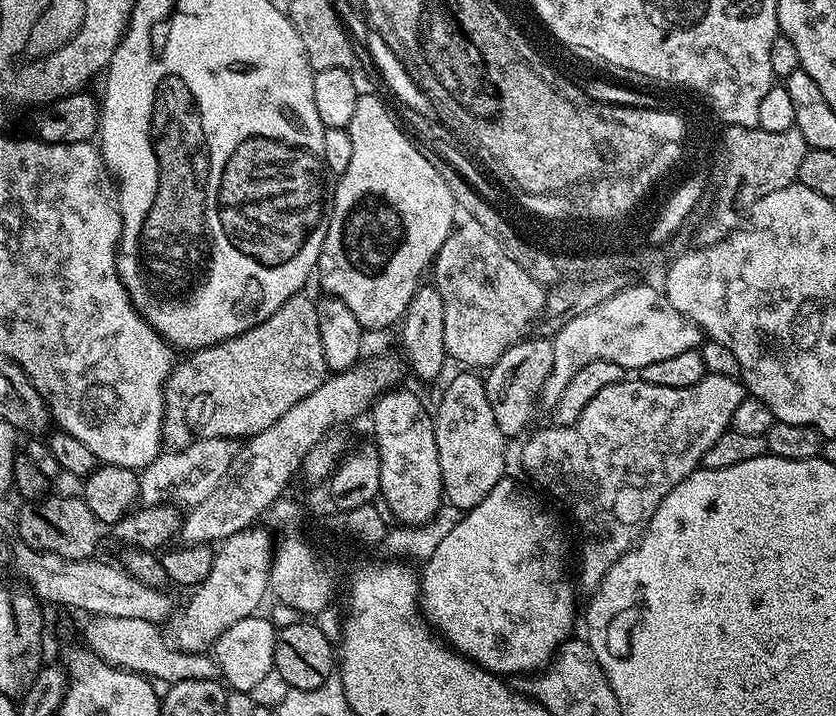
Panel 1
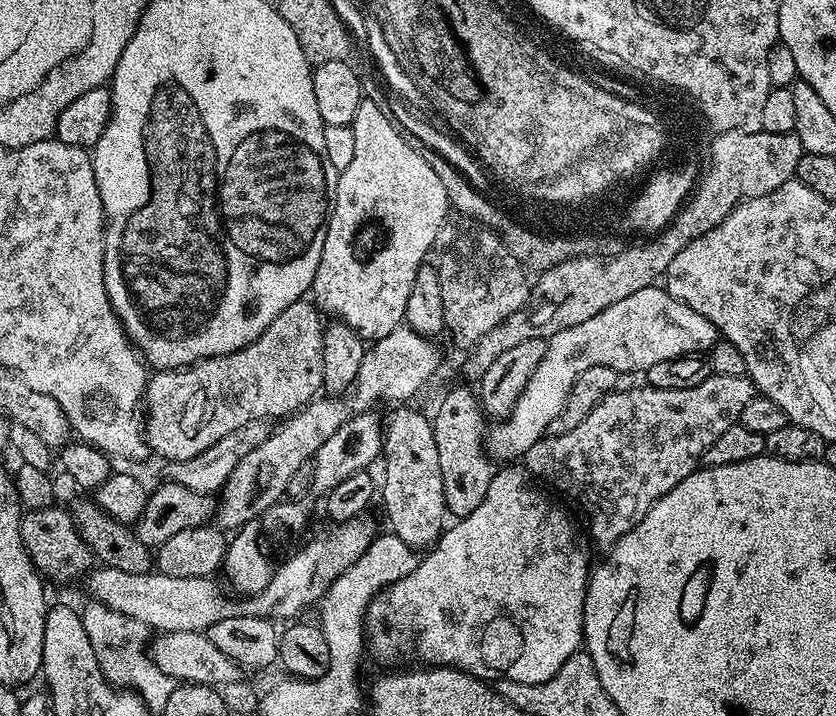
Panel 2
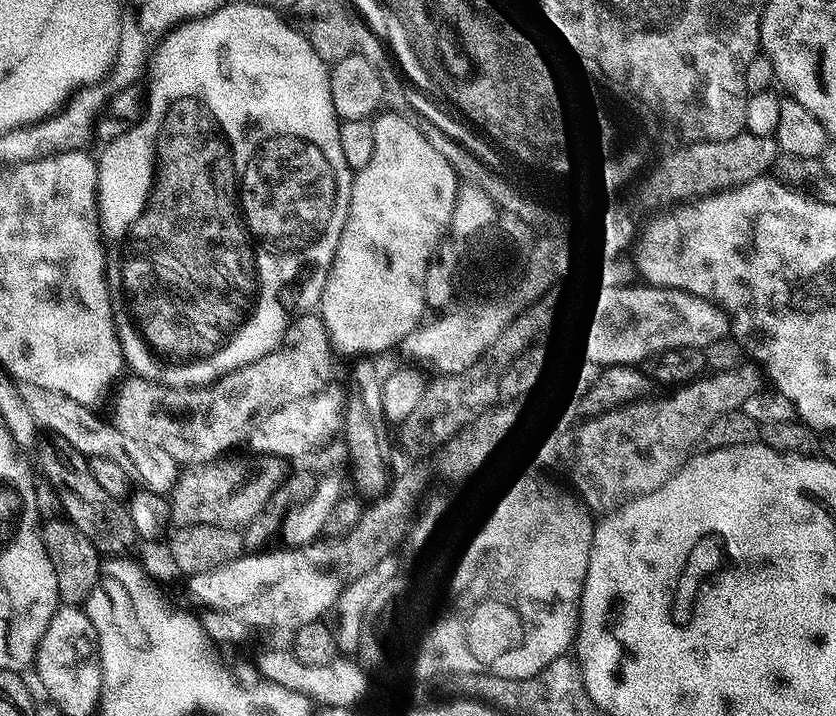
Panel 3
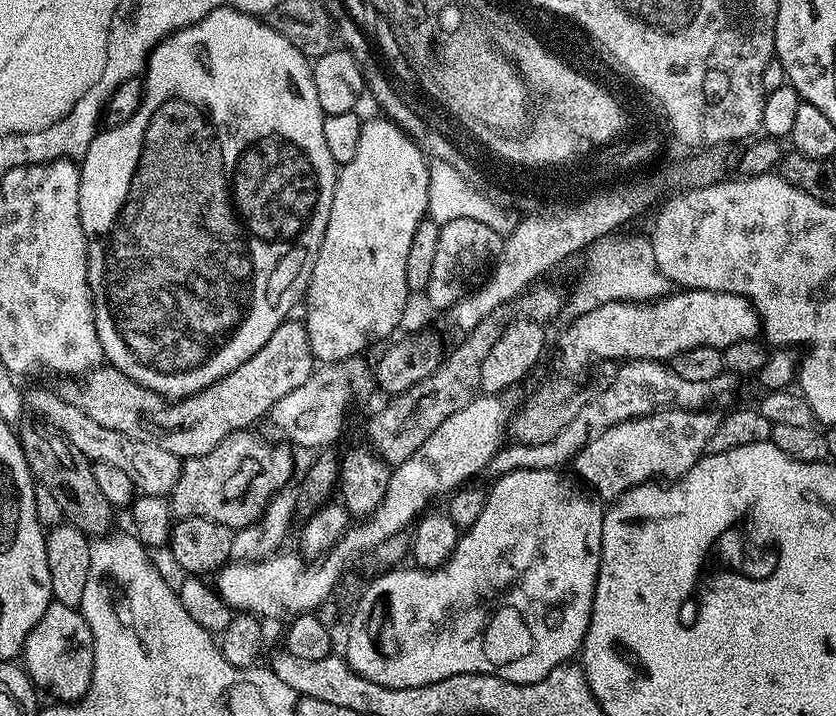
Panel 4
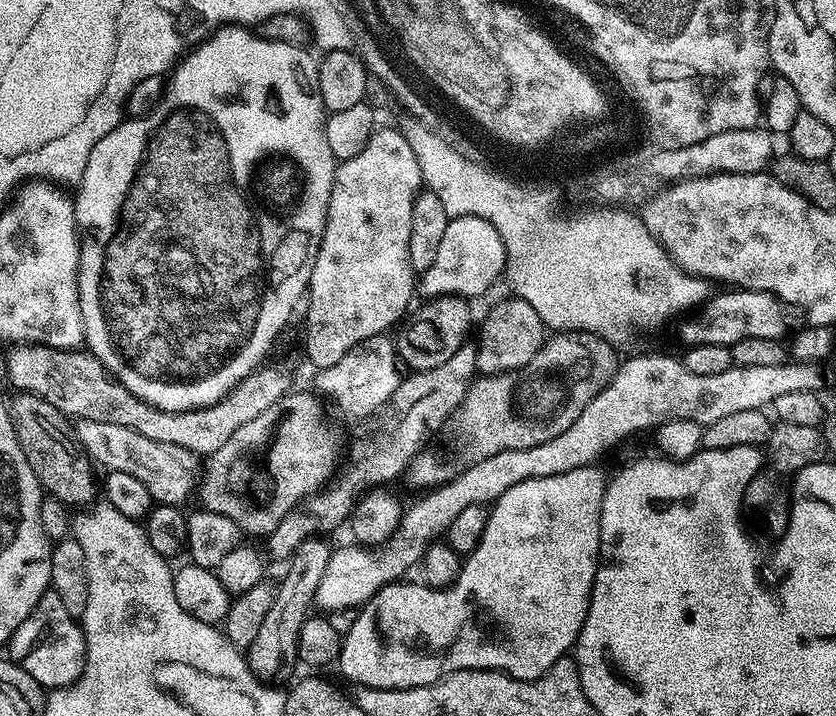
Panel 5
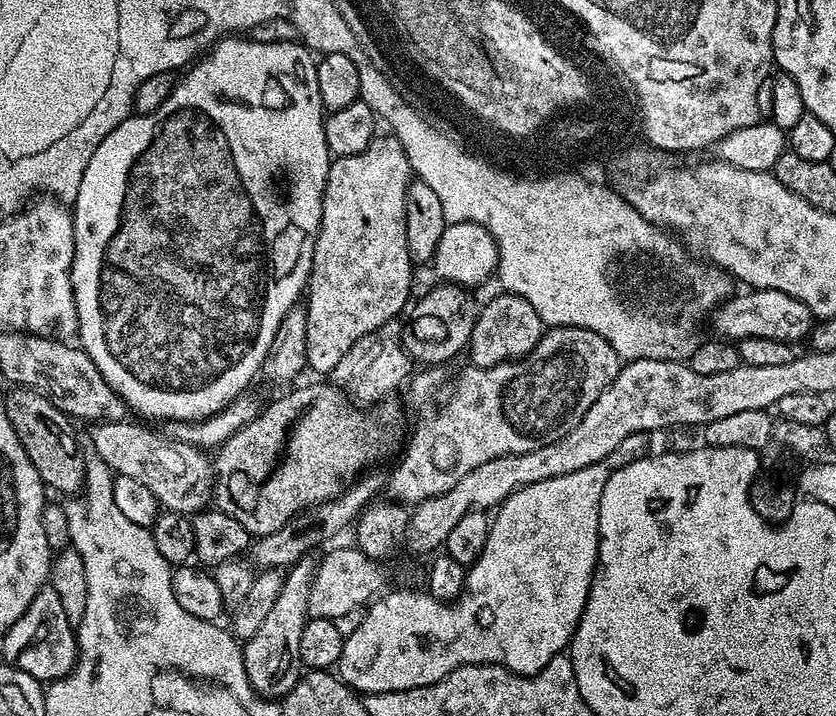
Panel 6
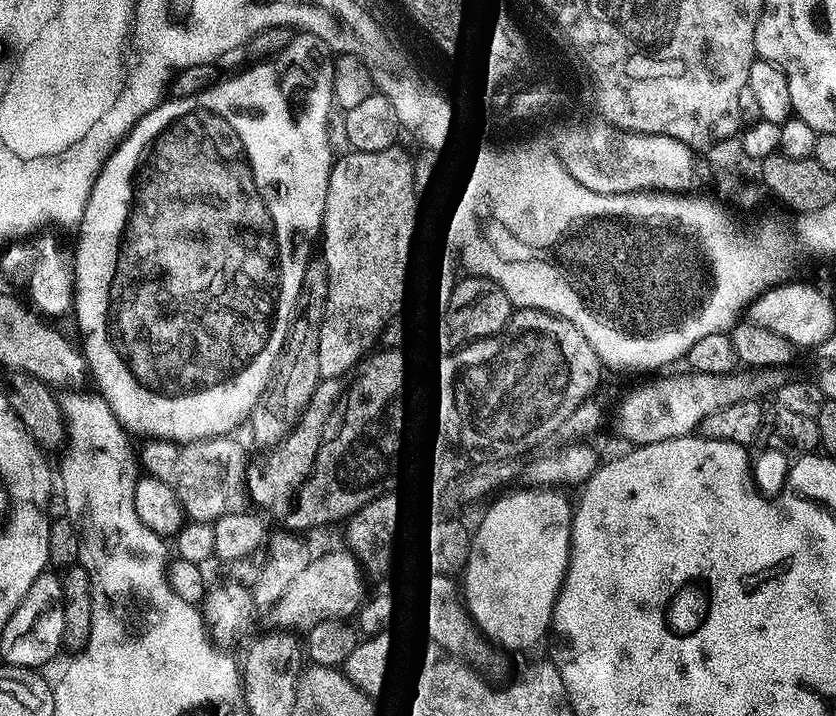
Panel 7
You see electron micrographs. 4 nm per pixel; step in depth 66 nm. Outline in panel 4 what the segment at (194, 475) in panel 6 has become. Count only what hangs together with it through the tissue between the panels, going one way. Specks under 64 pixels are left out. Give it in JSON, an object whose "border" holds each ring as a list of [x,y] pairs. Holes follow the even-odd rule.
{"border":[[[32,388],[27,389],[26,404],[31,411],[32,408],[36,411],[33,413],[37,417],[53,424],[87,460],[106,466],[118,466],[118,470],[124,471],[143,495],[167,497],[178,482],[181,457],[170,454],[170,450],[162,450],[162,446],[154,446],[150,442],[118,434],[118,430],[106,430],[106,426],[98,426],[71,399],[63,400],[58,393],[48,388]]]}

